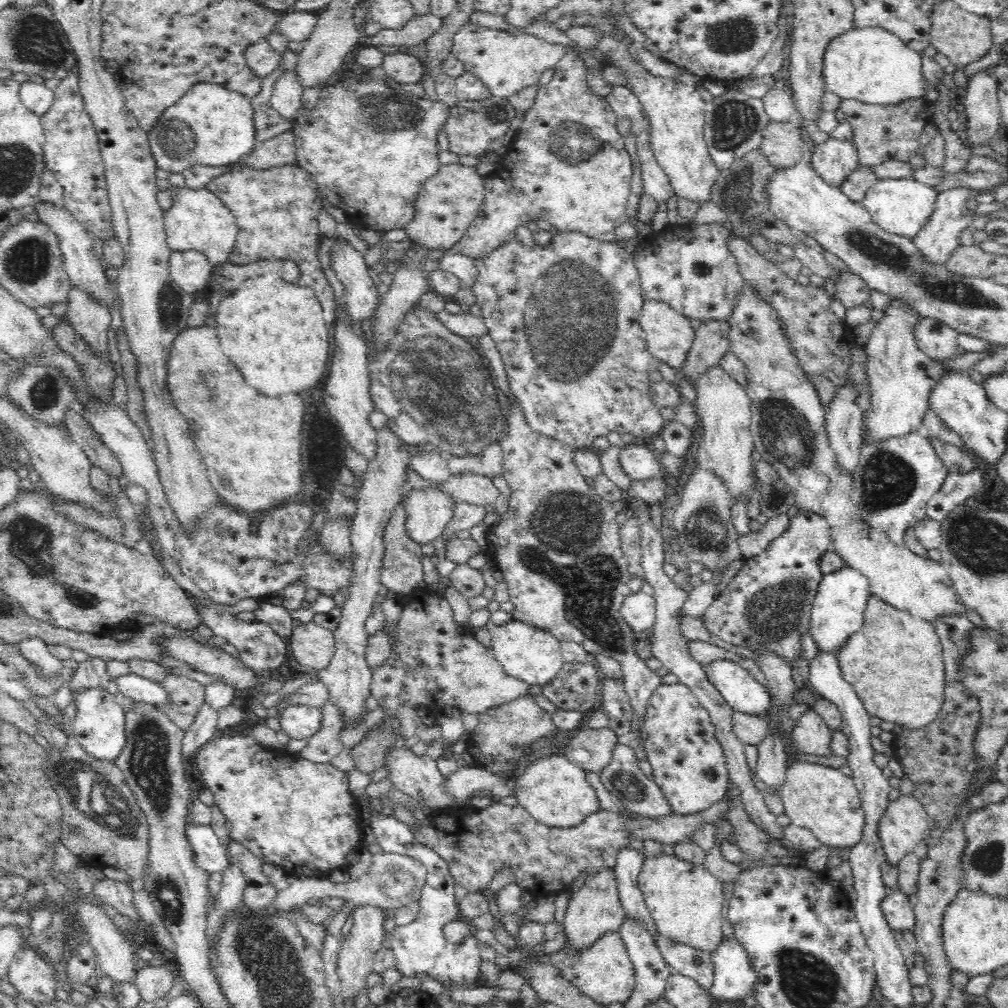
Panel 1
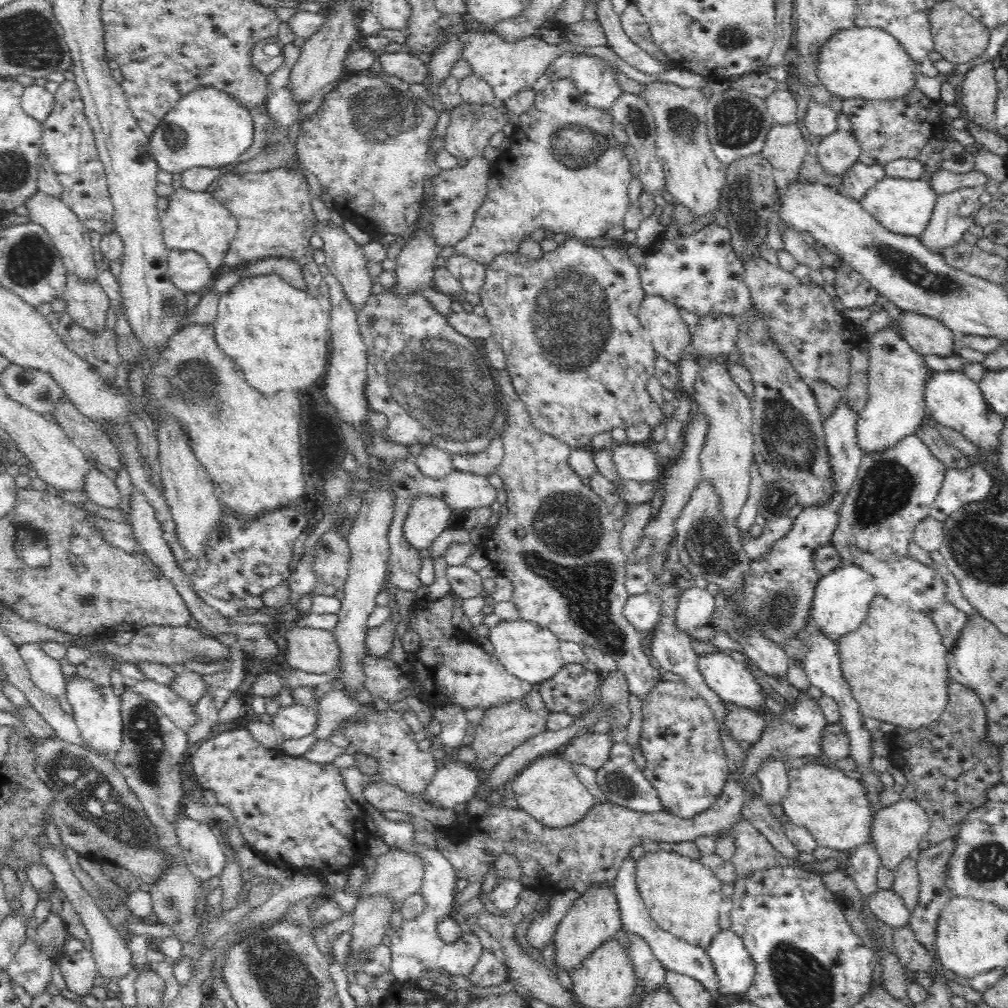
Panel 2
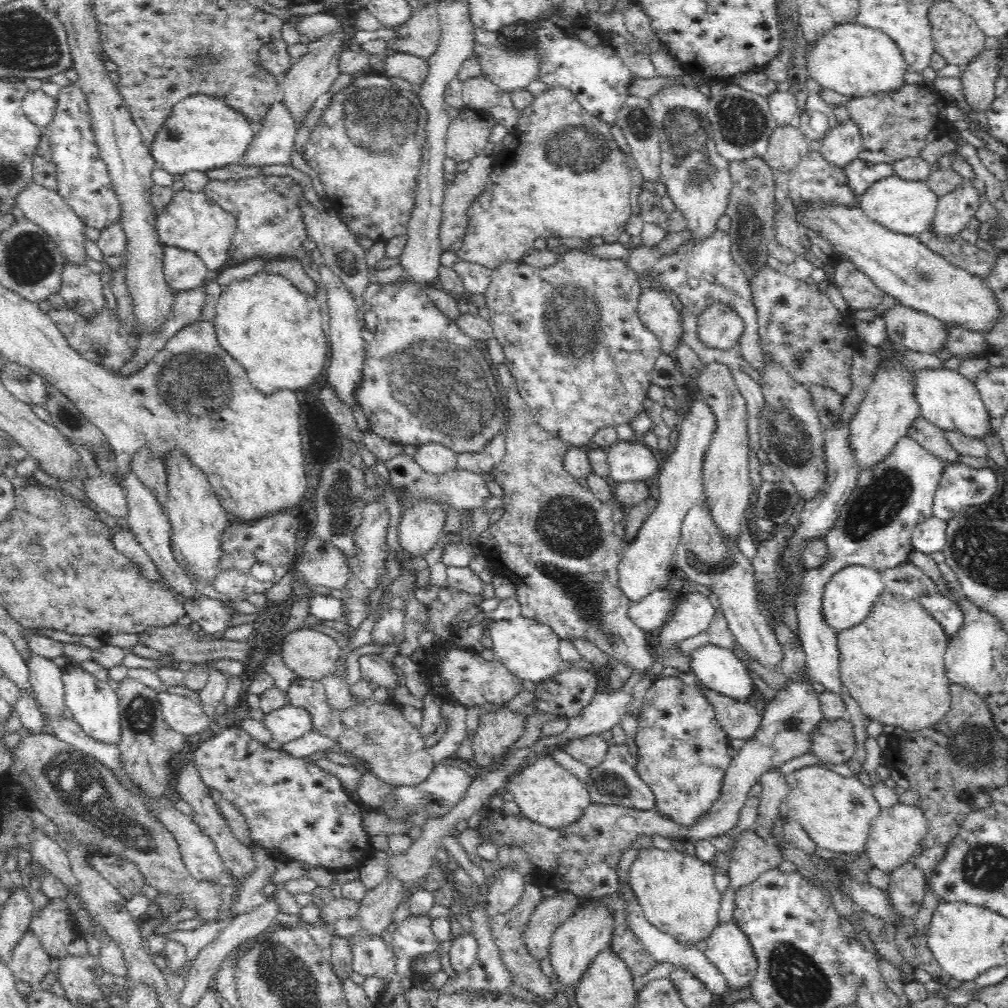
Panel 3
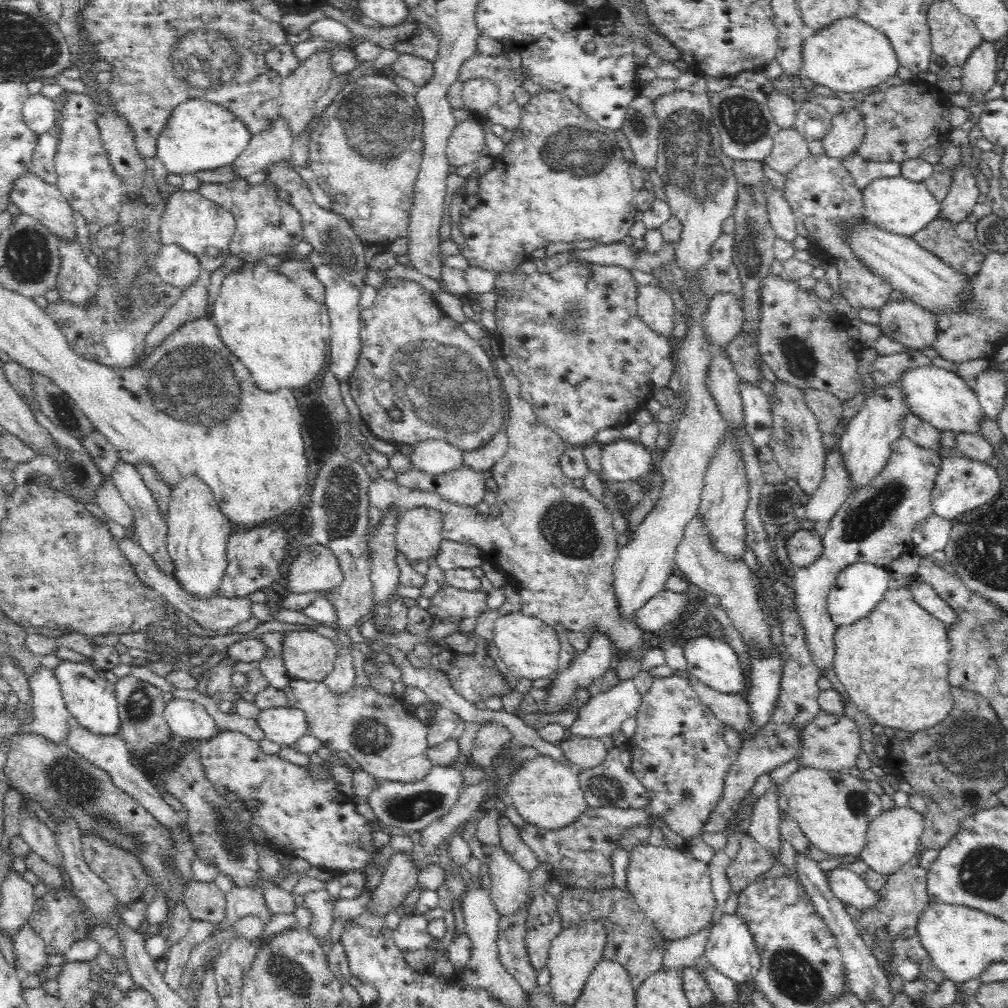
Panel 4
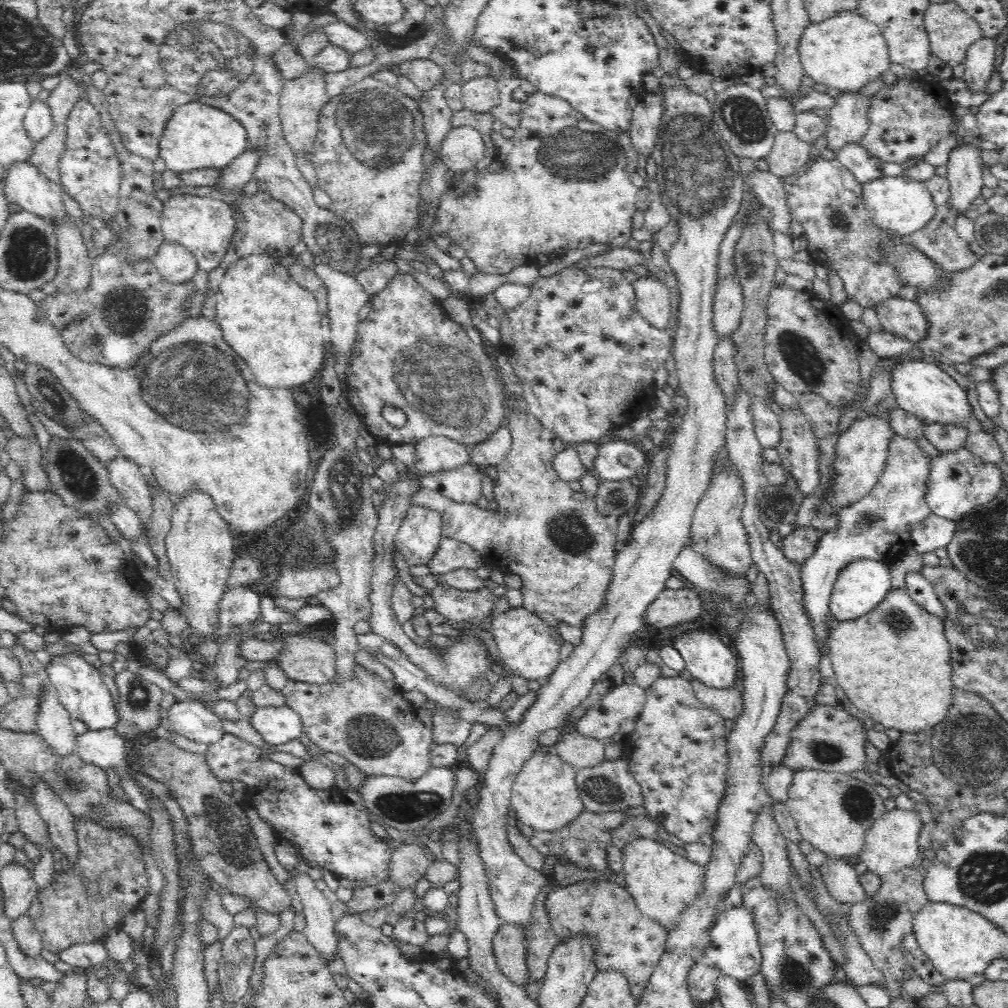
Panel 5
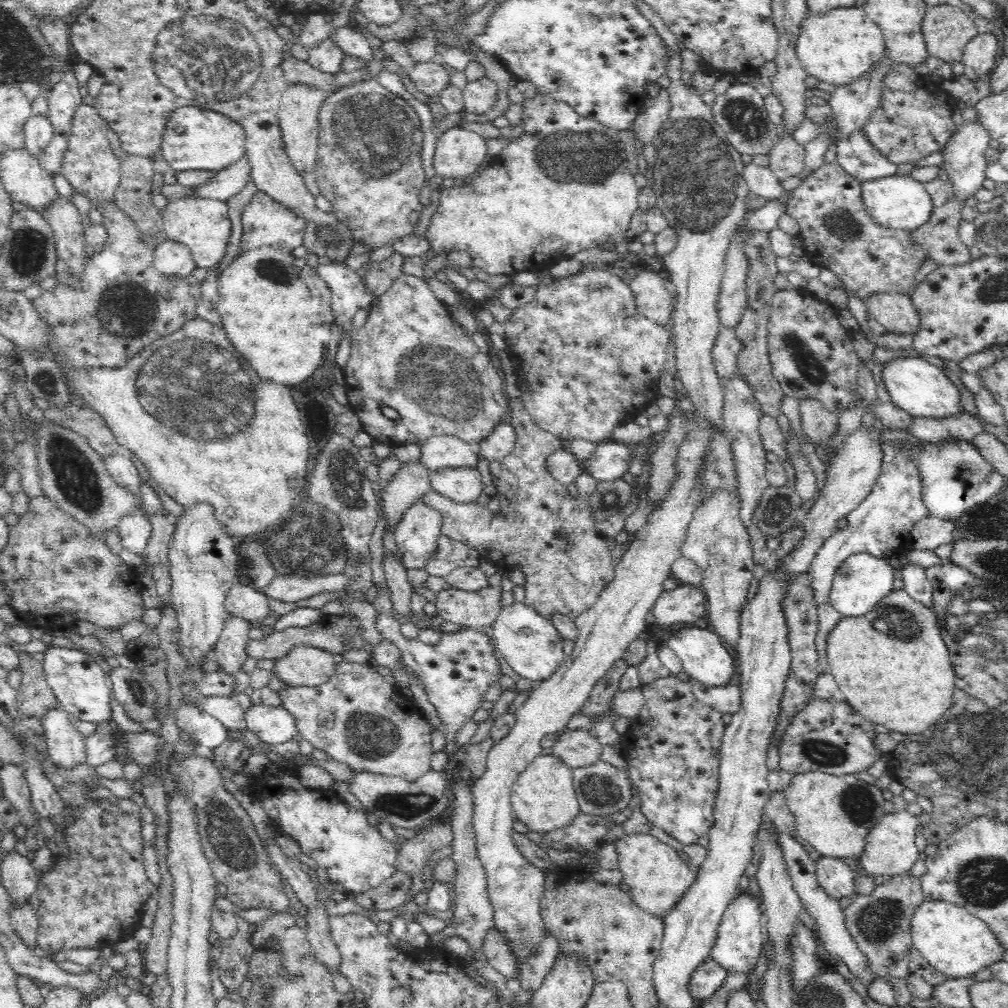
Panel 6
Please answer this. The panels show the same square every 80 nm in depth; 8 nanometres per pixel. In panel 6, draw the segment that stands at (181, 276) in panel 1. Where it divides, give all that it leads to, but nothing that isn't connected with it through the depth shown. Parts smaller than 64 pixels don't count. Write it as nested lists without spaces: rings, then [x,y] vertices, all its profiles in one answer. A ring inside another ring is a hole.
[[[168,239],[155,249],[153,264],[158,271],[170,276],[188,276],[197,267],[188,247]]]

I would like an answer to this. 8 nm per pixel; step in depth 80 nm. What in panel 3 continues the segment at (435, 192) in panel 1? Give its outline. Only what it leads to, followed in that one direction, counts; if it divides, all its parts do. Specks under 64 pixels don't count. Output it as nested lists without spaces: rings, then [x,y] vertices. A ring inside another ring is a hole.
[[[478,155],[470,161],[470,167],[466,172],[456,172],[456,180],[446,183],[443,220],[439,236],[444,253],[450,252],[451,246],[466,235],[469,224],[468,208],[484,192],[492,167],[492,156]]]

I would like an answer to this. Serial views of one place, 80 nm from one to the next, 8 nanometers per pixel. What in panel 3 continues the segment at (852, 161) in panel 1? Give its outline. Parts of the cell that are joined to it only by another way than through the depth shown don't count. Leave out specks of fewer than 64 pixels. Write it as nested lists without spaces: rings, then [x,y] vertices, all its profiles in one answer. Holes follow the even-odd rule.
[[[851,119],[838,122],[820,141],[822,156],[832,164],[842,167],[858,157],[862,150],[860,127]]]

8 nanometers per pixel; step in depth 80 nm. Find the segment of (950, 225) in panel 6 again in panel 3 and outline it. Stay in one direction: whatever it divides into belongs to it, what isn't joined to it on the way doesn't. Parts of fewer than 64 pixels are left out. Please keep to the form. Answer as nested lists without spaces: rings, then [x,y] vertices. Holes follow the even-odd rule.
[[[934,228],[924,230],[924,233],[917,237],[935,254],[940,254],[947,262],[968,271],[971,275],[986,276],[995,266],[995,256],[987,254],[984,250],[978,250],[962,237],[942,237],[934,233]]]

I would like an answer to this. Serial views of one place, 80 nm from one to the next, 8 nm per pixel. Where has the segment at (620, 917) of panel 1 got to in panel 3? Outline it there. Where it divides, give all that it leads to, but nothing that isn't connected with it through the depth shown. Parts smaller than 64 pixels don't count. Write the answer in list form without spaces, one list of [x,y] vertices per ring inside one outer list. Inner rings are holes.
[[[604,905],[580,907],[554,931],[549,949],[549,960],[556,975],[555,982],[560,983],[564,989],[571,988],[575,994],[580,979],[587,973],[596,955],[602,954],[610,947],[612,932],[614,932],[614,919],[612,919],[612,913]]]

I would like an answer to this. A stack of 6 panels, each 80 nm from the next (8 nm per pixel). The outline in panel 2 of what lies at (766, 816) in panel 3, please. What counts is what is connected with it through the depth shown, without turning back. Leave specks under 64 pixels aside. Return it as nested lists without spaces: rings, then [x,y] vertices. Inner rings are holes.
[[[772,759],[766,761],[756,774],[756,778],[760,781],[762,801],[771,812],[788,794],[788,771],[784,760]]]

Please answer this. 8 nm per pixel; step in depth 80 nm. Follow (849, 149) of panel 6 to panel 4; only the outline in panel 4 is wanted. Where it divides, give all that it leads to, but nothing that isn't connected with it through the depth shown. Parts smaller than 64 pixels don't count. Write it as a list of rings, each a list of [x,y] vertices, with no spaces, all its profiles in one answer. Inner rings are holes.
[[[857,150],[841,159],[844,166],[851,172],[856,186],[863,190],[874,180],[884,177],[898,177],[902,174],[900,162],[872,161],[863,157]]]

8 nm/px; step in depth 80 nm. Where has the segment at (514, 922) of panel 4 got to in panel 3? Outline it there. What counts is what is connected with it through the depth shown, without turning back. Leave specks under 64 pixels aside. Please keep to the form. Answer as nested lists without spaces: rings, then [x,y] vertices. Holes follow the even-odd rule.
[[[527,884],[520,902],[512,910],[505,912],[504,914],[492,914],[491,929],[494,941],[498,946],[501,959],[503,960],[505,967],[513,976],[513,984],[522,986],[522,988],[525,988],[526,990],[550,1001],[554,998],[552,982],[548,977],[546,977],[546,975],[544,975],[544,973],[542,973],[540,963],[538,963],[538,961],[534,961],[532,955],[530,955],[523,938],[526,925],[532,916],[532,912],[534,912],[534,908],[536,908],[536,904],[540,902],[540,898],[542,898],[542,896],[542,893],[540,893],[540,887],[534,884]]]

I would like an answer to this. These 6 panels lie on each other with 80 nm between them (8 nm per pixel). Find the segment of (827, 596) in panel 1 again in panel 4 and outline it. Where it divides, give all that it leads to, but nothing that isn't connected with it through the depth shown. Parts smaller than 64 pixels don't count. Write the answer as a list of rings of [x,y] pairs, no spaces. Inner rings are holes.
[[[855,562],[838,573],[830,589],[827,601],[832,620],[837,625],[852,624],[868,616],[884,598],[891,581],[889,568],[871,562]]]

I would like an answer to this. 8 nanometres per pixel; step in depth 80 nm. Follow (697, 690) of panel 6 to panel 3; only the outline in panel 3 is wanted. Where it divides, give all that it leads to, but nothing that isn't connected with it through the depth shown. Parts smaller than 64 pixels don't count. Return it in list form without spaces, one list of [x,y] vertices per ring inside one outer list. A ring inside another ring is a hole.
[[[682,673],[679,678],[690,687],[697,688],[708,700],[708,703],[714,708],[716,719],[724,727],[727,737],[746,741],[755,736],[763,716],[758,714],[754,706],[704,687],[692,673]]]

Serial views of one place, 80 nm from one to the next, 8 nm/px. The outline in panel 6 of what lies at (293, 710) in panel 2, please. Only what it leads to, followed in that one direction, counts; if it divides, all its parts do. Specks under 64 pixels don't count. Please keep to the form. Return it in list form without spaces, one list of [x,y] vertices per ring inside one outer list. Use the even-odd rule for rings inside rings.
[[[250,706],[245,711],[245,725],[262,743],[277,745],[297,734],[295,719],[281,706]]]

